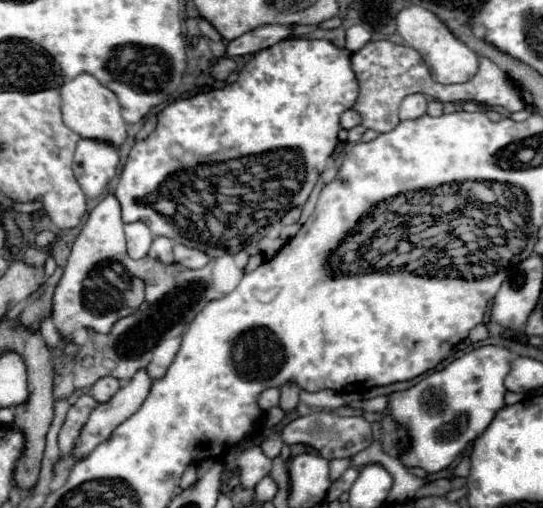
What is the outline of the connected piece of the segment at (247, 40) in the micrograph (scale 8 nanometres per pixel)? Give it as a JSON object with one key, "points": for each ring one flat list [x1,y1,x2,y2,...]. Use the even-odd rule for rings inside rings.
{"points":[[263,25,259,29,253,29,233,41,227,43,225,57,237,57,237,55,247,55,247,53,257,53,261,49,267,49,281,39,287,39,291,35,291,27,283,25]]}

